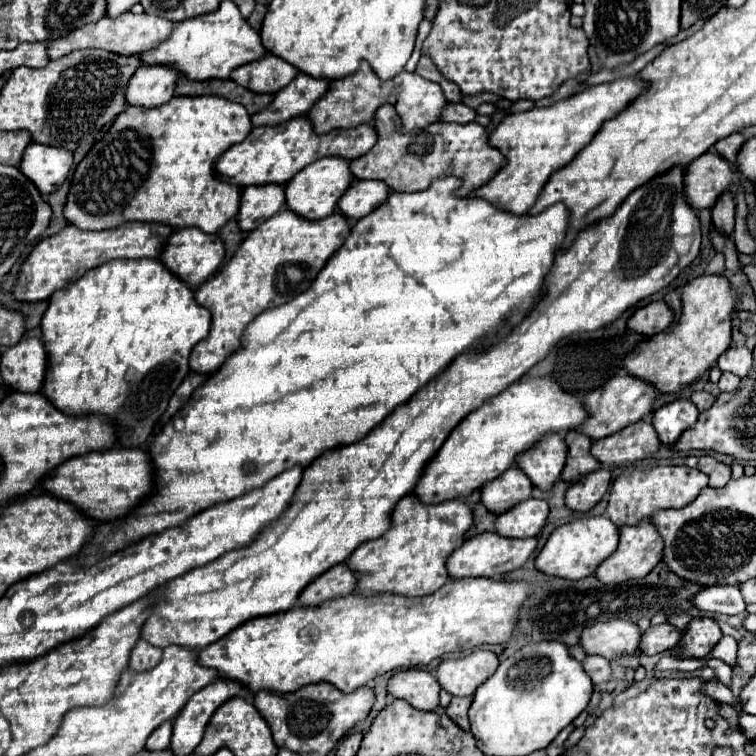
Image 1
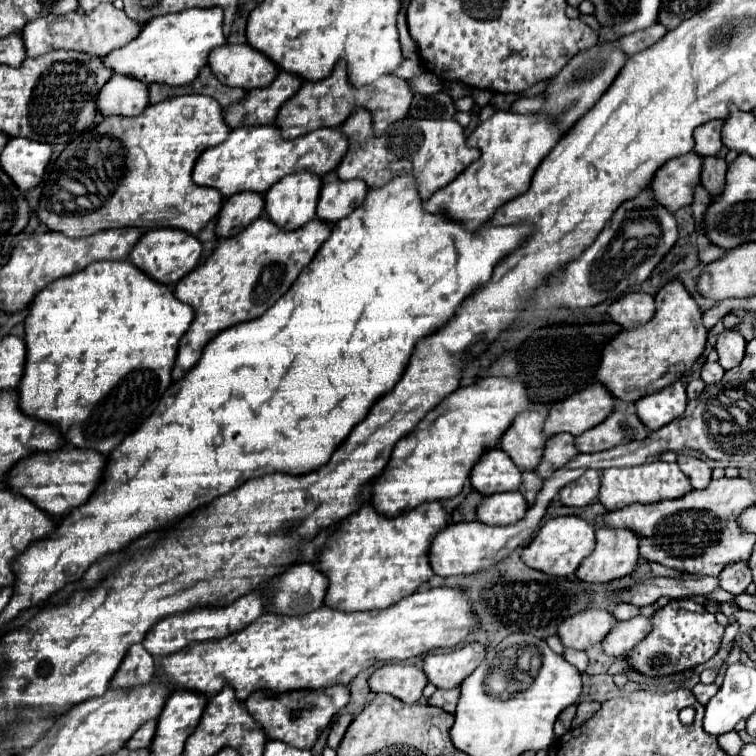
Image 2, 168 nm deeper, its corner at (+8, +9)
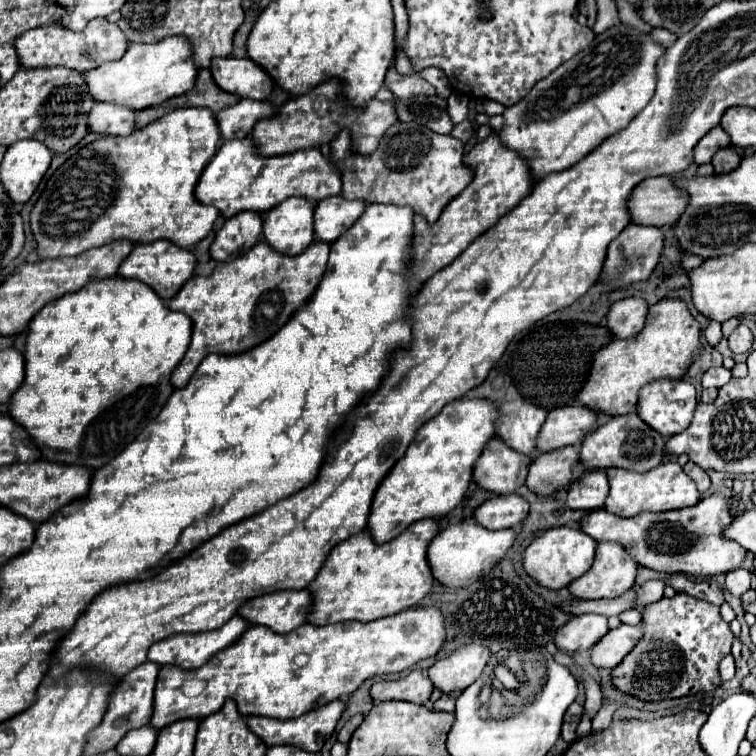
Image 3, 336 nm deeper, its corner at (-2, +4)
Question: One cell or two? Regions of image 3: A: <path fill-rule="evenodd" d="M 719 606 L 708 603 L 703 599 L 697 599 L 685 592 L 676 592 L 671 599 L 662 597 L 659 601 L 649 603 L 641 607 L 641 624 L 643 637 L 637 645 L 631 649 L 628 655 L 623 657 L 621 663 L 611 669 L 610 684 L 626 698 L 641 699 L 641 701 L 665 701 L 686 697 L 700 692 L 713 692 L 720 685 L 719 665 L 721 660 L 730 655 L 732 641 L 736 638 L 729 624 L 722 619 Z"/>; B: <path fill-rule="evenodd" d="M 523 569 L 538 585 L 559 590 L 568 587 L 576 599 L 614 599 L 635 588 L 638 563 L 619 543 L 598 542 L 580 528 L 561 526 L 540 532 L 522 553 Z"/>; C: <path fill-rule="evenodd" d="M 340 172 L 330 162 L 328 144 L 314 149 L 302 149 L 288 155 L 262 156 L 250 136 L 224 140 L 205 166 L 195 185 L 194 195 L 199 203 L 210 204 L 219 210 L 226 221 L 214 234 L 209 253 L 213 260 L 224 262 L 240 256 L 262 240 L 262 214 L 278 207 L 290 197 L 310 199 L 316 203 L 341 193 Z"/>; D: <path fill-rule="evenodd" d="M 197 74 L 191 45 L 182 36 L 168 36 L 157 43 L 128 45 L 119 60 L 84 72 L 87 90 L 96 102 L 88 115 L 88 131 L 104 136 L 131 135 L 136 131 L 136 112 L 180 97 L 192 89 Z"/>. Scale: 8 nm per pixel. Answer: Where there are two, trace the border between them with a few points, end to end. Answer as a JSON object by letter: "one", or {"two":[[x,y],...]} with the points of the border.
{"A":"one","B":{"two":[[598,542],[594,550],[593,560],[588,569],[575,578],[568,586]]},"C":{"two":[[260,215],[250,210],[244,210],[226,220]]},"D":{"two":[[96,103],[103,101],[118,103],[132,107],[136,111]]}}

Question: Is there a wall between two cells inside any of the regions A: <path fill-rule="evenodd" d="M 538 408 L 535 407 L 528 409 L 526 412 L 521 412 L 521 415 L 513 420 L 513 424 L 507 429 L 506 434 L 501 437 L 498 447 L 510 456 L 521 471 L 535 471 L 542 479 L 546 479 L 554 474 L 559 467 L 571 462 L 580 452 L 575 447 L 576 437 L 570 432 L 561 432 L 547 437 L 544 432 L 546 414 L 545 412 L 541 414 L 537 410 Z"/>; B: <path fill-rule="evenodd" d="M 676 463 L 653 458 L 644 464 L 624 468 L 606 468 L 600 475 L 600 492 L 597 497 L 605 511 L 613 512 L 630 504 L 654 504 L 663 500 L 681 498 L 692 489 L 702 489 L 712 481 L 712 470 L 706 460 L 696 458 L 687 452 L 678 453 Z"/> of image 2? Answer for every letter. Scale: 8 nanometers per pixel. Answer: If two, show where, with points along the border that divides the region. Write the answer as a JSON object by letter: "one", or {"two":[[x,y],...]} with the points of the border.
{"A":{"two":[[548,437],[541,454],[535,470]]},"B":{"two":[[675,463],[688,478],[689,485],[692,488]]}}

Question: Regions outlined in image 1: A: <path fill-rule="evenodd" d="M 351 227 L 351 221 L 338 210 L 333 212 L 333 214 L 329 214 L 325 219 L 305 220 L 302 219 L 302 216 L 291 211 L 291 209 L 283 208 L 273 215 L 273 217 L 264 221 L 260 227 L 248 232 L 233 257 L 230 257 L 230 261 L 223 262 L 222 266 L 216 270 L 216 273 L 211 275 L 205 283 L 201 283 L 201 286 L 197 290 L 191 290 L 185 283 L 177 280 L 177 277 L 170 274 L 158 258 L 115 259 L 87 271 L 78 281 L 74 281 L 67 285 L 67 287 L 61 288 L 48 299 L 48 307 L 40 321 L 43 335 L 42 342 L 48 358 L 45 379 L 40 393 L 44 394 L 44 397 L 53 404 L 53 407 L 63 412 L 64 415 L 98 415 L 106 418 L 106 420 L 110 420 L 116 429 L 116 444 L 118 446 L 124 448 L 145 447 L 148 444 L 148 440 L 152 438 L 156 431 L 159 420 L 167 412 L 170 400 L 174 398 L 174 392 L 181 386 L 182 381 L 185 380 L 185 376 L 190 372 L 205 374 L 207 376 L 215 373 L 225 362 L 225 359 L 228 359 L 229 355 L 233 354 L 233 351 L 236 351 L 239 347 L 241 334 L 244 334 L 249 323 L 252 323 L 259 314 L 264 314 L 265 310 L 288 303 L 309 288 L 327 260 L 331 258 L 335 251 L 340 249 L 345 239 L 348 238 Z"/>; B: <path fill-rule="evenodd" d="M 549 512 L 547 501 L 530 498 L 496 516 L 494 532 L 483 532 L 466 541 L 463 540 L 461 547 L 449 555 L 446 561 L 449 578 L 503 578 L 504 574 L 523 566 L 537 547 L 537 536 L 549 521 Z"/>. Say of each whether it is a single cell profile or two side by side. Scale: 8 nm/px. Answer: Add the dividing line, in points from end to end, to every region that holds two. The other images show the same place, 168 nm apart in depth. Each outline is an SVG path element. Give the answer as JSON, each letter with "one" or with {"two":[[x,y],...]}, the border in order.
{"A":{"two":[[194,290],[194,299],[210,314],[211,320],[208,333],[190,351],[190,371]]},"B":{"two":[[494,532],[496,531],[503,536],[519,538],[536,536]]}}

